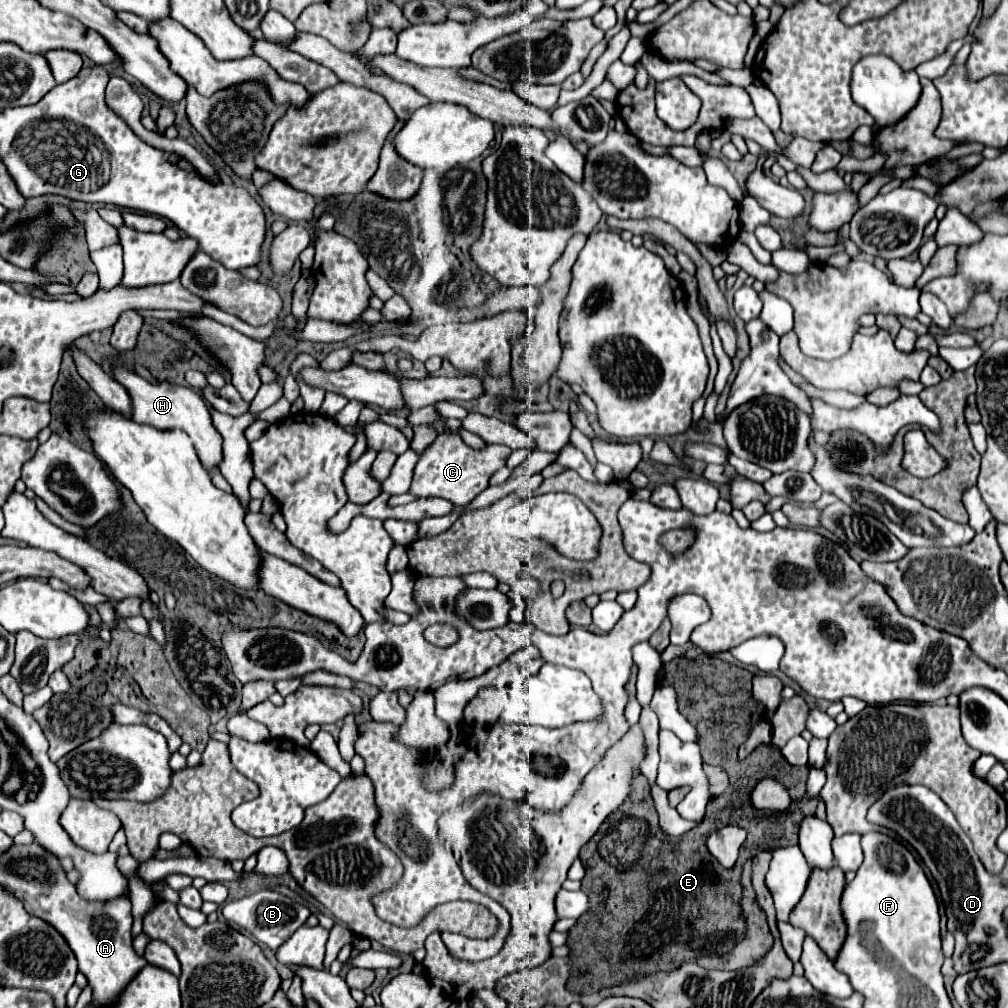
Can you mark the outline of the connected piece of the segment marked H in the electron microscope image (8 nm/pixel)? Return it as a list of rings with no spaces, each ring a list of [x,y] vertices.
[[[114,366],[112,378],[128,390],[128,396],[132,398],[132,420],[134,422],[150,424],[158,430],[172,430],[172,428],[184,430],[190,436],[204,468],[208,472],[218,468],[218,464],[222,460],[222,438],[216,432],[216,428],[212,426],[208,406],[196,390],[190,390],[188,386],[180,386],[180,384],[168,382],[168,380],[146,380],[126,366]]]

